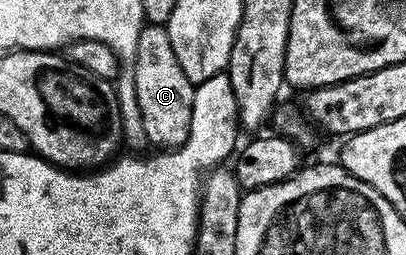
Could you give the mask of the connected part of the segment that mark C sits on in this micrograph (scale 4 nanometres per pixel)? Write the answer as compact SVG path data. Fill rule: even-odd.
M144 24L137 39L135 86L137 103L141 106L141 123L145 123L148 142L163 151L185 144L193 119L195 86L185 77L164 26Z

